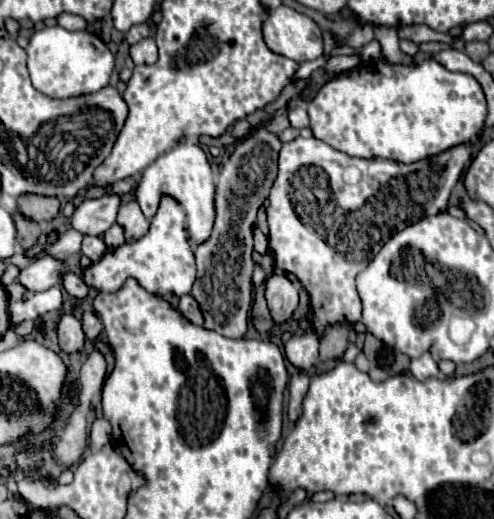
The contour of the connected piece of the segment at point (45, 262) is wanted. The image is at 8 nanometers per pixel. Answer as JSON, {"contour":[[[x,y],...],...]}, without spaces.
{"contour":[[[43,256],[33,264],[29,264],[27,268],[23,268],[17,276],[17,282],[29,292],[43,292],[61,280],[59,274],[61,270],[63,270],[63,260],[57,260],[53,256]]]}

